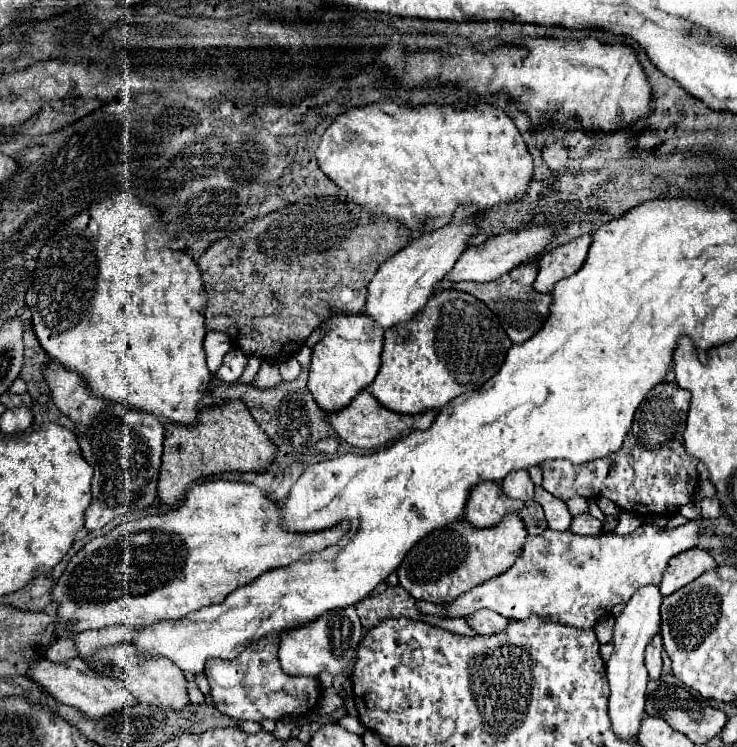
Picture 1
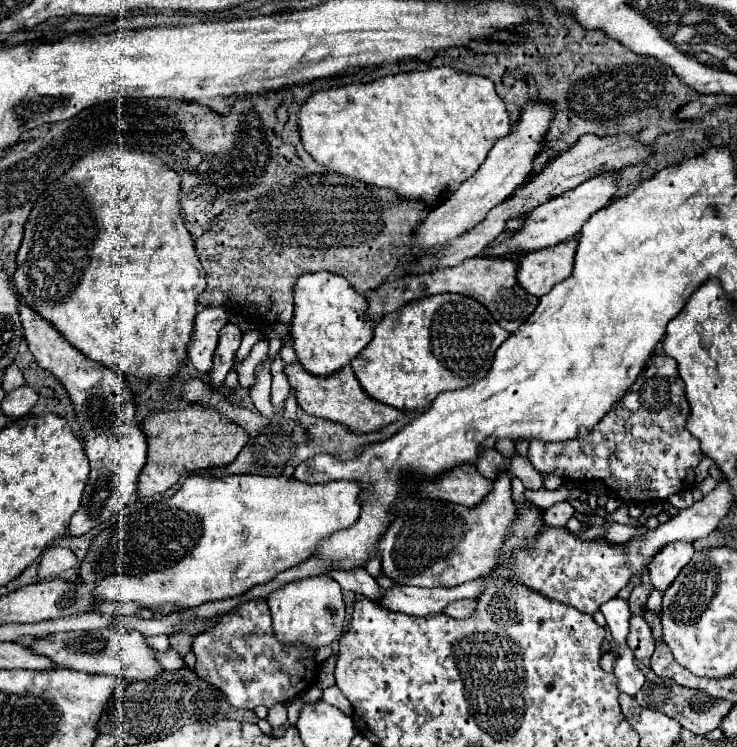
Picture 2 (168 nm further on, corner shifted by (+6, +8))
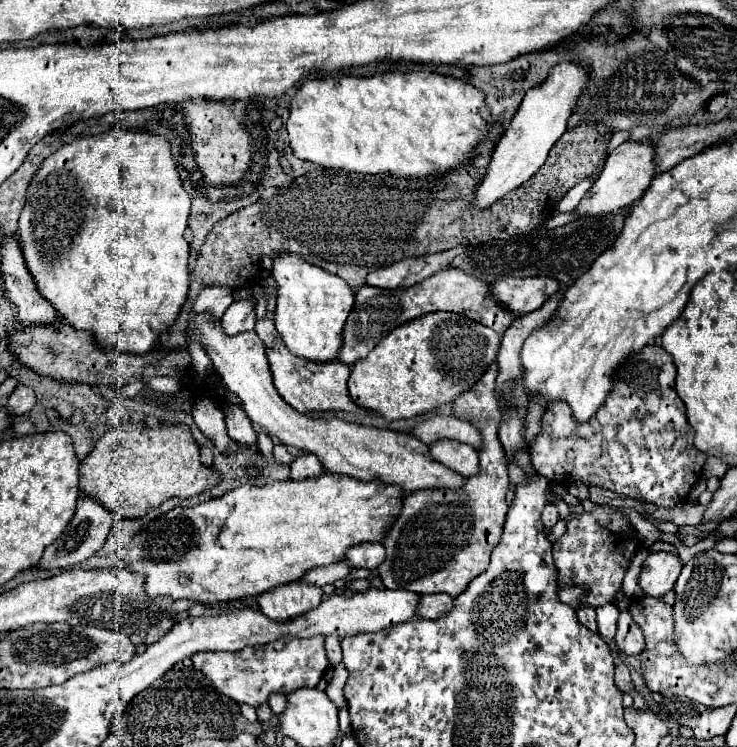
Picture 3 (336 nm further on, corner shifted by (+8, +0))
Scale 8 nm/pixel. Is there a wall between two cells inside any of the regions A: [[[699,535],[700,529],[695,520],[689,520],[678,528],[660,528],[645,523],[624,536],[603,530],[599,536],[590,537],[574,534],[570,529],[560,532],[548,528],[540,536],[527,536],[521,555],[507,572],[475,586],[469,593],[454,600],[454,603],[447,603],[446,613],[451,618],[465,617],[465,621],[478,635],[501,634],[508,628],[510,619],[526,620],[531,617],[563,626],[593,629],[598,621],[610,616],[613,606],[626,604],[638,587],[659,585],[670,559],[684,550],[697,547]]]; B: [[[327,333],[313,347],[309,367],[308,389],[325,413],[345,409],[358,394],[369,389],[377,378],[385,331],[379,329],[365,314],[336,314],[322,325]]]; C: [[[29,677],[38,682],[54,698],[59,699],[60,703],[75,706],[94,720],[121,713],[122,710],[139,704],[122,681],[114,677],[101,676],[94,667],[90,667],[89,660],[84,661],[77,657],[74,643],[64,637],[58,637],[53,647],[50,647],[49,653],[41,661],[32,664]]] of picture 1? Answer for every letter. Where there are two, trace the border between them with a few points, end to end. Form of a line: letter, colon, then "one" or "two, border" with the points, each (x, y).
A: two, border (465, 617), (470, 612), (486, 608), (493, 609), (509, 619)
B: one
C: two, border (44, 657), (52, 663), (61, 663), (72, 657), (77, 657)

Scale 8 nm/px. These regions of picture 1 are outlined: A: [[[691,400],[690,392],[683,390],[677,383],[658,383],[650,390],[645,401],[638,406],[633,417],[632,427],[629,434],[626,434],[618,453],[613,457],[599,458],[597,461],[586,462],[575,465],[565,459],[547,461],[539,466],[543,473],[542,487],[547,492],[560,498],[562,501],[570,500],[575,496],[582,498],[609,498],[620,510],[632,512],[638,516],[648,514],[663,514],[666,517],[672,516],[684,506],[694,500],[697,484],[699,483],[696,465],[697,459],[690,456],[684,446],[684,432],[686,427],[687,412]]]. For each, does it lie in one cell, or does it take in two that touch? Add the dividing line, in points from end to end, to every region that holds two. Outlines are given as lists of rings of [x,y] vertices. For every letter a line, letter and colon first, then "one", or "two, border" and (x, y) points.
A: one

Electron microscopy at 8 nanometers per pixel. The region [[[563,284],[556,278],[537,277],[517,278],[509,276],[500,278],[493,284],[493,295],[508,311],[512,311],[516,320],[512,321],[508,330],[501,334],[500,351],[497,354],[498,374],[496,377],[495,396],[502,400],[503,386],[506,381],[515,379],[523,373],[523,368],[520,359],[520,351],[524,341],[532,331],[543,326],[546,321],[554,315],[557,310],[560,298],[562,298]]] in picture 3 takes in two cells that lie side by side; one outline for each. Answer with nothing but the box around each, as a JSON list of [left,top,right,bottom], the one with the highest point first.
[[493,277,563,316],[495,292,562,400]]

